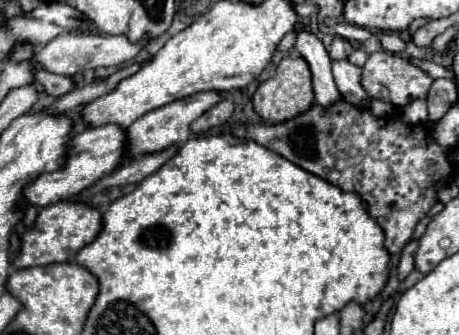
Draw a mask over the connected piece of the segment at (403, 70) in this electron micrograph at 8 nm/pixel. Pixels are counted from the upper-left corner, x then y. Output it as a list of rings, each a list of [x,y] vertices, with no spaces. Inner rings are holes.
[[[390,51],[372,53],[364,65],[364,71],[362,71],[362,87],[368,91],[368,95],[376,97],[376,99],[390,101],[396,107],[406,107],[414,99],[426,99],[432,81],[434,79],[428,73],[410,65],[404,55],[396,55]]]

